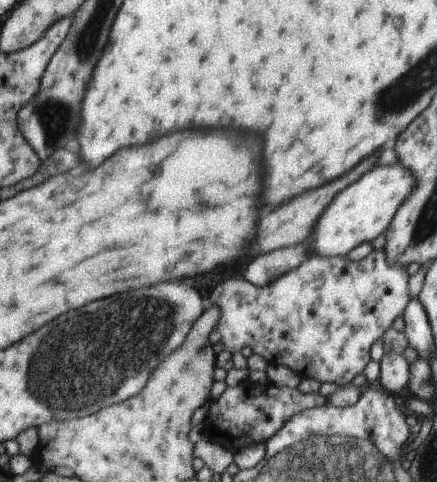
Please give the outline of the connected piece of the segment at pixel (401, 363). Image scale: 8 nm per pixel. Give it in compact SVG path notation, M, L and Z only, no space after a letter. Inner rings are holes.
M384 354L380 361L381 385L392 394L397 395L402 388L409 386L410 364L402 354Z

